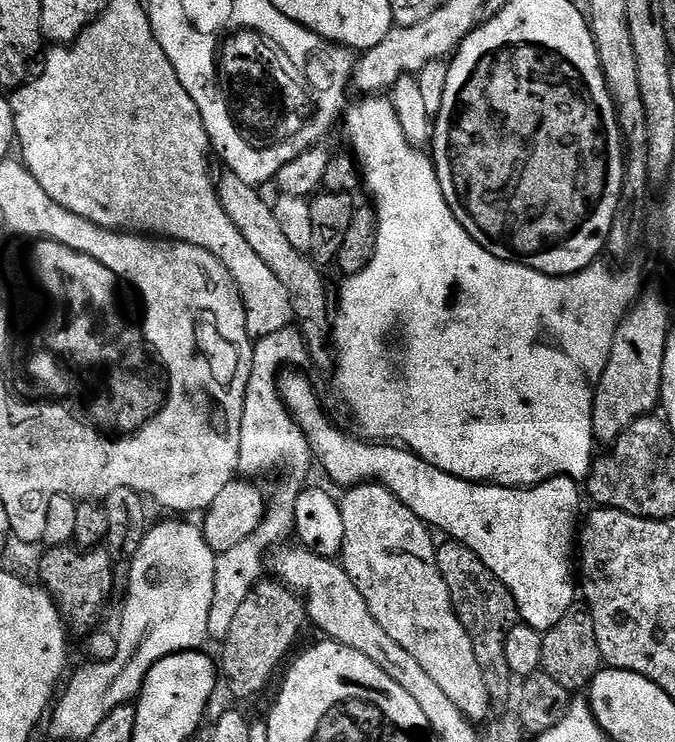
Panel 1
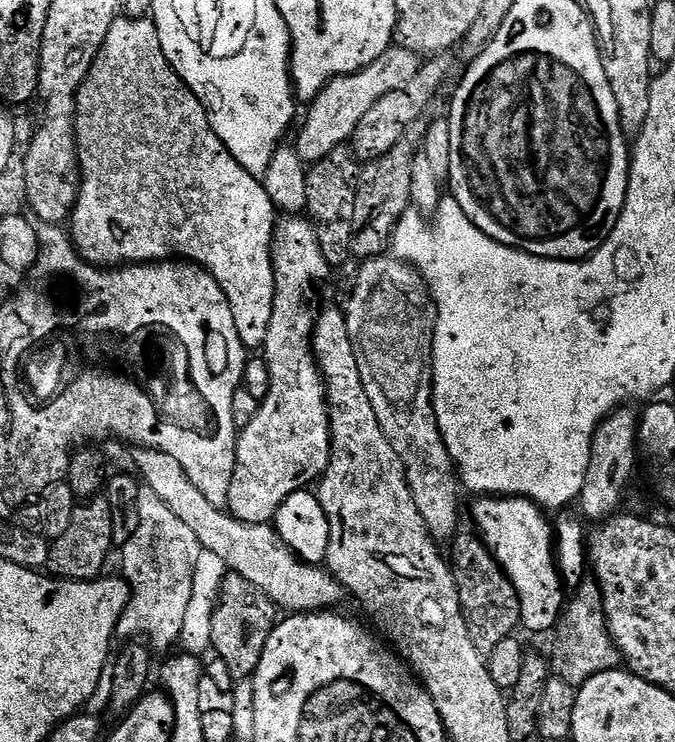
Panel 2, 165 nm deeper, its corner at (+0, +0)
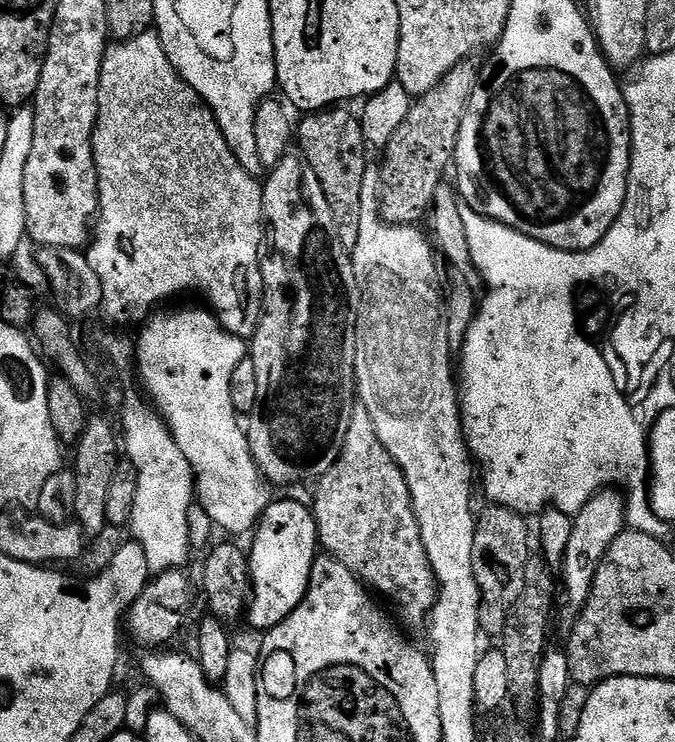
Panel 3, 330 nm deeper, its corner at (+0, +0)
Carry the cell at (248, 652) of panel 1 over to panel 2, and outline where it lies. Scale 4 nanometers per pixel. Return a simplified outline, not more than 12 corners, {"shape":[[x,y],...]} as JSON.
{"shape":[[229,574],[210,639],[233,681],[256,674],[278,609]]}

